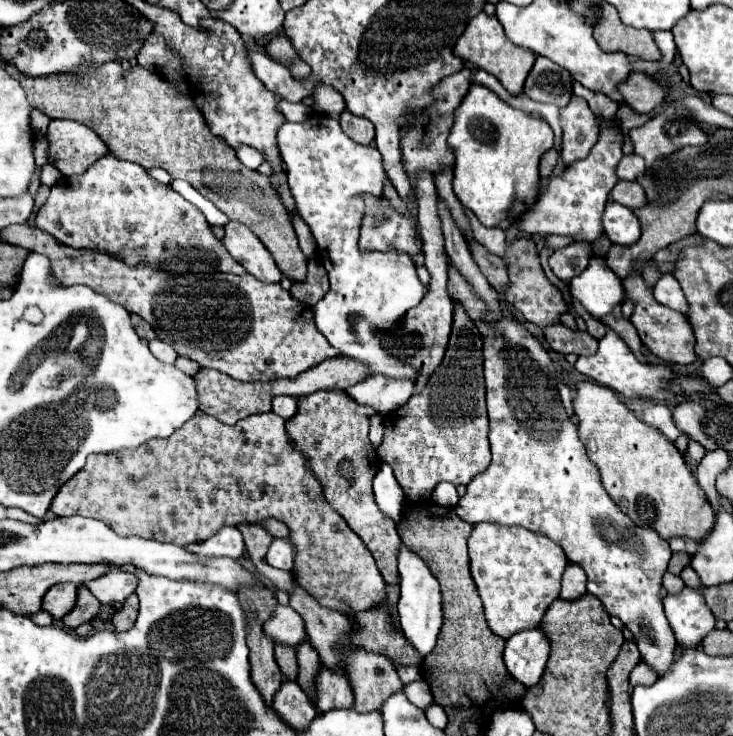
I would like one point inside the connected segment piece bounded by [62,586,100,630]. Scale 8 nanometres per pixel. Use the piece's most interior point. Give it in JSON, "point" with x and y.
{"point":[87,607]}

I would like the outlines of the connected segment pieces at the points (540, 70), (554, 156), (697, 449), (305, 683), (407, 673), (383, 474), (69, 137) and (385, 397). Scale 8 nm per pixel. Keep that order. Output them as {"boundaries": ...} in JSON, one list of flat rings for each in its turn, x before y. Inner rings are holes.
{"boundaries":[[[538,56,534,68,526,78,524,94,536,102,566,106,572,98,572,76,552,60]],[[550,148,550,150,540,158,540,176,542,176,542,178,550,178,556,162,558,162,558,152,556,152,554,148]],[[690,440,690,442,688,442,688,448,686,448,686,462,688,462,690,466,696,466,696,464,702,460,704,454,706,454,706,450,704,450,696,440]],[[304,638,300,642,300,646,296,646,296,658,298,658,298,680,296,682,312,698,316,694,314,680,316,680,316,674,320,670,320,656,316,654,316,650,308,642,308,638]],[[398,666,398,676,400,676,400,680,402,680,404,684,410,684,410,682,422,678,418,666]],[[382,464,380,472,374,478,374,494,376,494,376,502,378,502,380,510,384,514,388,514,394,522,398,522,400,506,404,502,404,492,402,492,400,484,396,482,392,468,388,464]],[[50,120,48,132,46,132,46,140,48,140,48,154,52,164,62,172,62,176,74,176,74,174,82,174,84,170,88,170,88,166,92,166,98,158,108,154,108,148,104,146,104,142,98,138,98,134,94,130,90,130,84,124,72,122,72,120]],[[370,376,364,382,350,386,346,392,360,404,376,408,380,414,388,414,398,406,404,406,414,394,416,380,412,378,384,378]]]}

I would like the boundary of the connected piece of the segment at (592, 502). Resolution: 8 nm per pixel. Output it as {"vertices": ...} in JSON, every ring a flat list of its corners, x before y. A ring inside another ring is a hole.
{"vertices":[[452,264,448,266,448,294,454,298,454,302,462,304,464,312,478,326,484,338,484,376,490,418,488,438,492,450,490,466,470,480,466,496,460,498,454,508,456,514,472,526,480,522,524,526,560,544,566,552,566,558,586,572,588,592,600,598,606,612,610,616,618,616,622,624,632,632,642,660,650,664,658,674,664,674,670,668,676,650,676,638,666,620,660,598,662,576,672,556,668,542,662,540,652,528,636,526,604,490,600,474,596,466,588,460,584,444,578,438,578,426,570,420,562,406,554,382,556,376,552,360,542,344,516,320,516,316,510,312,510,306,504,308,504,314,508,314,508,318,504,318,504,326,500,326,500,334,496,334,496,330,492,330,488,322,484,322,484,302,480,302,480,298,472,294,472,286,468,286,468,280]]}

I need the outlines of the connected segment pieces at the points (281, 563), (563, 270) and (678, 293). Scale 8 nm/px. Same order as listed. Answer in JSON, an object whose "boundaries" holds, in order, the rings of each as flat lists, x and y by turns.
{"boundaries":[[[274,538,274,542,270,544,268,548,268,554,266,554,266,562,274,568,280,568,280,570,286,570,286,572,292,572,294,568,294,544,288,540,288,538]],[[574,242,566,248,556,250,548,264,552,268,552,272,562,280,562,282,570,282,574,276,578,276,586,266,588,260,592,256,592,246,588,242]],[[664,274,658,280,658,284,655,285,653,293,660,304,664,304,668,308,674,308,682,314,688,314,688,302,684,298,684,292,682,292,678,280,672,274]]]}

